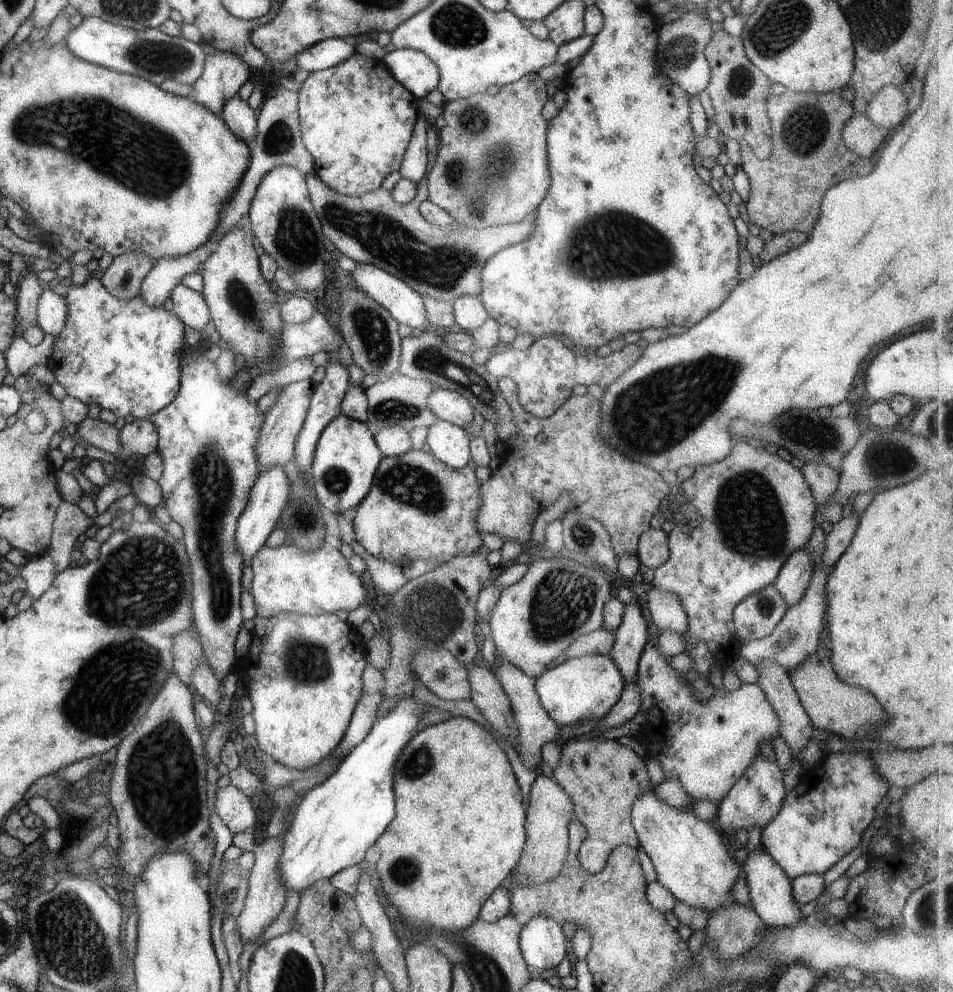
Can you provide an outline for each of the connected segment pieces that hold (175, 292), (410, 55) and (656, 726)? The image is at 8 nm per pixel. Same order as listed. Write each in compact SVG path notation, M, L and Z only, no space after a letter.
M180 282L174 285L169 297L173 302L173 312L186 326L200 332L210 322L211 312L202 293Z
M397 49L386 53L382 61L392 76L417 98L424 98L439 85L439 68L425 52Z
M650 639L646 641L644 645L641 657L639 658L639 663L637 666L637 685L639 686L639 691L641 692L640 701L640 711L644 712L647 718L645 724L641 726L640 729L640 741L642 745L642 751L645 751L646 758L654 758L658 760L665 776L666 781L678 780L682 785L683 791L687 795L690 795L694 800L694 803L698 800L711 800L715 804L721 802L721 800L728 794L728 791L736 784L736 781L744 774L744 771L761 755L760 746L762 742L771 742L776 738L776 736L781 736L780 719L778 718L777 712L774 707L767 700L766 695L758 683L749 684L742 683L738 689L735 691L729 691L726 687L715 689L714 694L708 700L700 700L694 697L692 692L692 684L686 681L684 674L678 673L676 670L670 667L670 660L672 657L666 657L660 654L658 651L658 644L652 643Z

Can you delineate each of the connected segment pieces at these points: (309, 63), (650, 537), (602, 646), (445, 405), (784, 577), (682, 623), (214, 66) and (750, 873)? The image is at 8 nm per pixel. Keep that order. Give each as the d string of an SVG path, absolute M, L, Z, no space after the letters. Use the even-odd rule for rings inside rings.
M330 37L295 54L293 64L295 69L311 73L330 68L354 53L355 47L348 44L343 37Z
M650 527L644 531L640 536L636 556L638 556L639 562L648 568L658 568L666 562L666 558L669 556L668 534L662 528Z
M598 629L573 640L561 652L565 660L577 659L588 655L609 655L615 641L615 633Z
M438 388L427 400L429 409L443 421L463 427L474 422L474 407L456 391Z
M804 546L794 551L782 565L773 585L788 608L803 599L815 569L814 564L816 563L813 562L807 547Z
M652 587L648 592L648 610L650 611L652 622L660 629L660 634L665 630L671 630L672 632L678 632L680 634L688 630L689 620L687 612L682 606L680 597L673 592L668 592L658 587Z
M217 51L207 54L204 72L192 84L194 92L186 98L220 115L225 104L234 98L250 78L250 67L232 53Z
M766 851L744 852L739 861L746 878L749 896L756 914L768 927L788 927L804 920L800 906L794 902L791 880L784 874L782 867Z

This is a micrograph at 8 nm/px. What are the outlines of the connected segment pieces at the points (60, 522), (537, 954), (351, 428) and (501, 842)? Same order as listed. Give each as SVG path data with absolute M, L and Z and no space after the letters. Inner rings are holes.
M63 500L57 508L53 522L53 533L47 553L51 556L56 572L72 566L71 554L74 542L81 534L89 534L88 515L77 504Z
M544 915L534 916L523 924L520 934L521 951L528 966L540 972L557 968L570 955L562 924Z
M342 413L336 415L322 429L314 451L310 478L317 499L326 510L339 515L346 509L356 508L367 496L382 458L380 447L374 440L374 433L368 422Z
M450 717L445 721L428 725L420 729L400 751L396 764L394 765L394 790L396 818L390 821L382 836L376 844L380 849L380 859L376 866L376 879L380 880L383 892L388 896L390 902L402 914L403 923L410 924L413 930L424 931L428 927L438 927L443 931L457 931L465 929L479 916L482 905L496 888L505 882L506 876L510 875L515 864L524 850L527 834L525 829L525 818L527 805L522 799L522 791L518 780L512 771L510 761L506 757L503 744L499 739L492 736L492 732L485 726L470 719L470 717Z

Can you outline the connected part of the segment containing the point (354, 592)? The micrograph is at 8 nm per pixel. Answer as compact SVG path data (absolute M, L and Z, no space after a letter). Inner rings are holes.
M284 544L271 549L261 546L250 560L254 577L250 592L254 597L256 615L276 616L281 612L301 615L321 615L360 608L366 600L366 592L357 572L350 568L341 550L330 545L315 549L301 549Z

